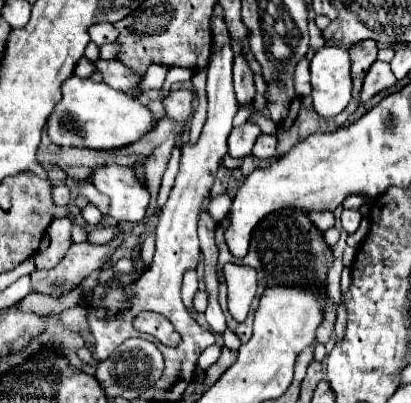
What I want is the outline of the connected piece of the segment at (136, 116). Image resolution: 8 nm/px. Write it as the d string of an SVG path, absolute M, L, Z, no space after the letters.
M71 76L61 86L63 98L55 106L47 120L47 134L57 146L85 146L85 148L119 148L139 140L155 126L155 120L147 106L139 100L109 88L105 82L93 82L89 78Z

